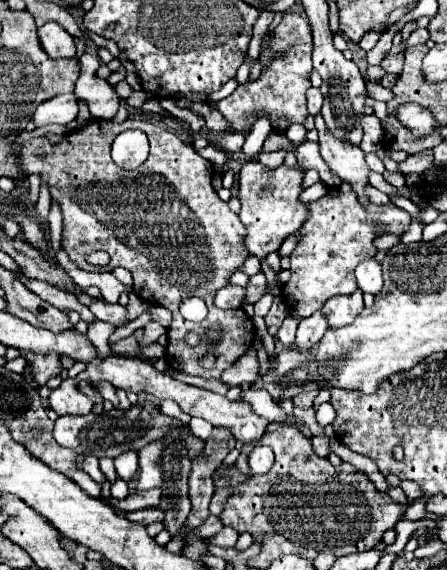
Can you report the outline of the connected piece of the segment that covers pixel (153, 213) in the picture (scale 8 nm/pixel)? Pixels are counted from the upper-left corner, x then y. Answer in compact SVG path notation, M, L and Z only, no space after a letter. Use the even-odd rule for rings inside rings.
M93 117L81 129L65 133L63 139L55 145L51 145L47 137L37 137L25 142L19 147L17 159L19 159L19 169L25 175L31 175L31 173L41 175L41 183L45 183L49 187L51 197L59 203L61 213L63 213L61 247L81 269L113 271L115 267L125 267L133 275L137 297L141 297L143 301L167 307L173 313L173 323L167 329L169 343L165 347L165 353L167 353L165 361L167 361L169 369L183 371L187 375L197 375L203 379L219 379L221 373L227 367L231 367L251 347L253 337L255 337L255 325L245 315L245 311L243 309L223 311L213 305L215 289L221 289L223 285L227 285L227 277L233 271L237 271L243 265L243 261L249 257L249 253L243 249L245 229L243 229L243 223L239 221L239 217L229 209L229 203L219 199L219 195L215 193L215 189L211 185L213 165L207 159L203 159L193 149L191 143L185 143L179 135L175 135L167 129L161 129L145 119L127 119L123 123L115 123L109 119ZM125 129L141 129L147 133L147 137L151 141L151 151L149 151L147 161L141 167L137 167L135 171L123 171L111 159L111 143ZM42 149L45 149L45 153L47 153L47 157L43 161L38 157ZM93 251L109 253L109 257L111 257L109 265L95 267L95 265L87 263L85 257ZM187 297L201 297L207 303L209 315L205 321L191 323L181 317L179 303ZM217 325L221 329L221 339L217 343L209 343L207 333ZM191 331L201 335L199 347L185 345L183 339ZM209 349L217 357L213 371L205 371L197 363L205 353L209 353Z

